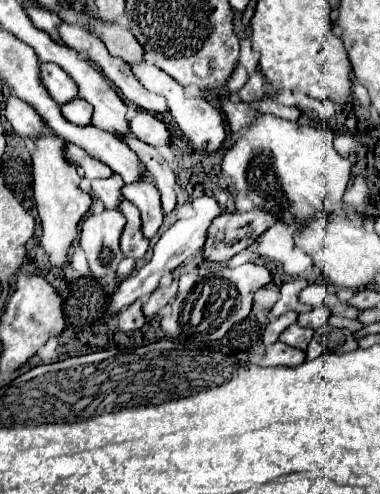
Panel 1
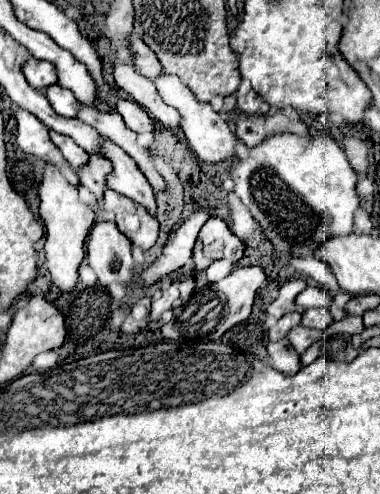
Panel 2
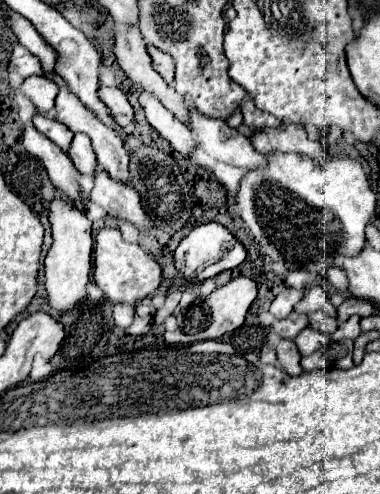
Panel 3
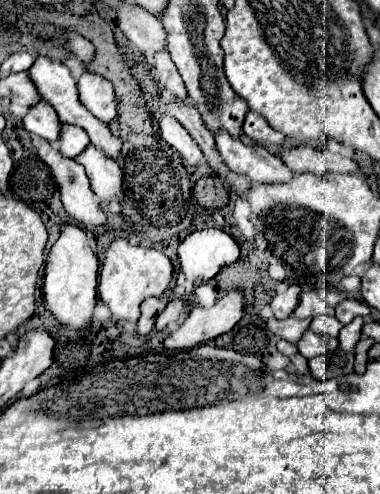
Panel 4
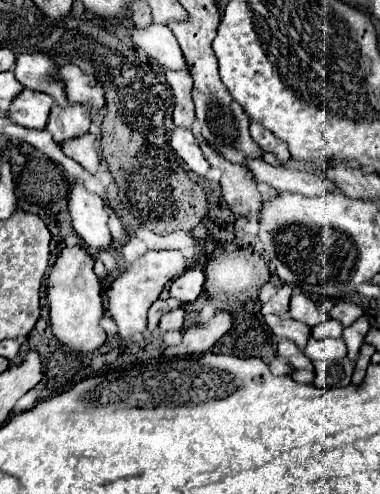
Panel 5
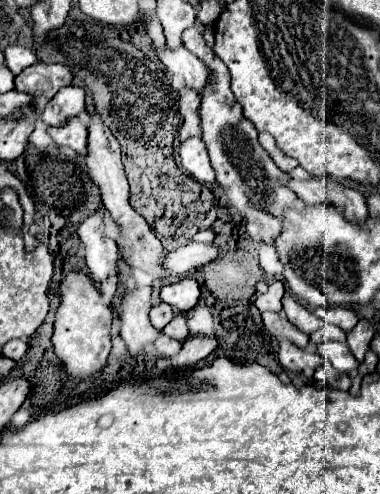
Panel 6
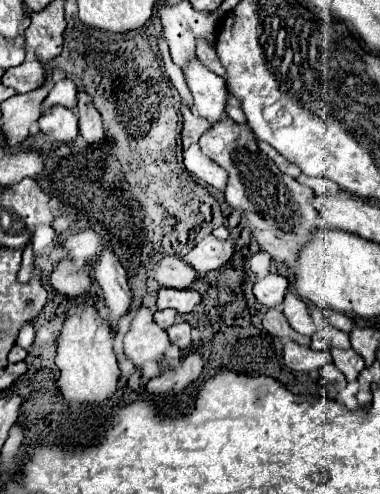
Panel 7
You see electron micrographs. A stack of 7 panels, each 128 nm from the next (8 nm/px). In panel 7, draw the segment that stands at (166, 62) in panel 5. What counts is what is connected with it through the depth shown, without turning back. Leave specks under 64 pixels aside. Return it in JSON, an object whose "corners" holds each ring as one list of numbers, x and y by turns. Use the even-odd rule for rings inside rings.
{"corners":[[190,60,182,72,194,96,194,110,208,122,220,120,220,116,226,114,226,82,200,60]]}

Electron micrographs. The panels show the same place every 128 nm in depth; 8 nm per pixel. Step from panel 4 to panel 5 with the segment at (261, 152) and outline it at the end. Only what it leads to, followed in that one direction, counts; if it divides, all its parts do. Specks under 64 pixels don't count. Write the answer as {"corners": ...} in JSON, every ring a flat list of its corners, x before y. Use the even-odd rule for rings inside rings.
{"corners":[[246,158,246,166,250,168,256,182,266,182,278,191,298,192,306,196,318,196,324,190,338,190,330,180,320,178,314,172,294,170,290,166,273,166,262,158]]}

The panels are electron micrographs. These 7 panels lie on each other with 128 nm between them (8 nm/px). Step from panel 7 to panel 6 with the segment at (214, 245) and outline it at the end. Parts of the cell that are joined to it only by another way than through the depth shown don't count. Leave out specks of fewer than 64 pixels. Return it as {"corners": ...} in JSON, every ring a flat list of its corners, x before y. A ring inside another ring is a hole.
{"corners":[[186,244,178,250,170,250,164,254,164,270,170,276,182,278,186,274,190,274,192,270,196,270,198,266,204,266,208,260,216,258,220,254,220,250,214,244]]}

